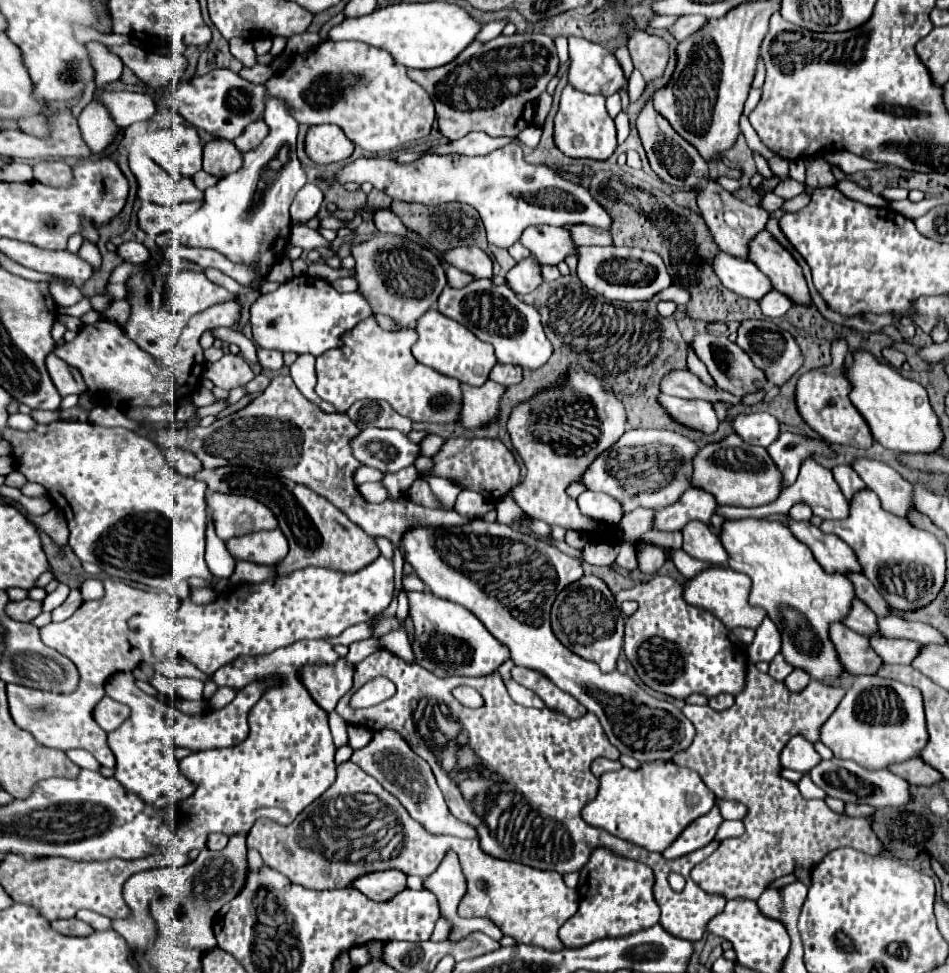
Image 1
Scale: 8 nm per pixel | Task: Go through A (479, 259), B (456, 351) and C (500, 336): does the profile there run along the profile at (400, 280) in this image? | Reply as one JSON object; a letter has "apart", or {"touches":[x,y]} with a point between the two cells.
{"A":{"touches":[441,260]},"B":{"touches":[422,315]},"C":{"touches":[440,295]}}

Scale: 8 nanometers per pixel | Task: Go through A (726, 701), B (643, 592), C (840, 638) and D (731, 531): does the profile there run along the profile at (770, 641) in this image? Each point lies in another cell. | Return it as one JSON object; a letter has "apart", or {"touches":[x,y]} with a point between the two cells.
{"A":"apart","B":{"touches":[747,655]},"C":"apart","D":{"touches":[778,630]}}

